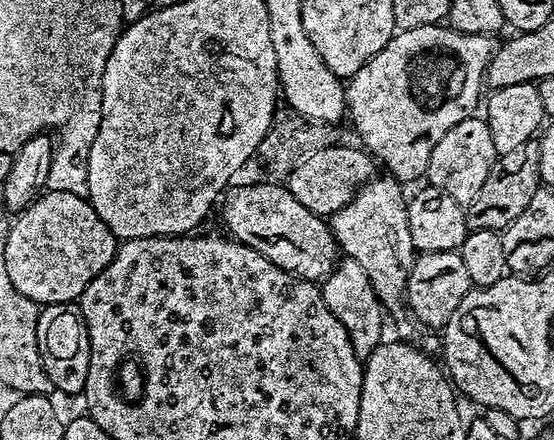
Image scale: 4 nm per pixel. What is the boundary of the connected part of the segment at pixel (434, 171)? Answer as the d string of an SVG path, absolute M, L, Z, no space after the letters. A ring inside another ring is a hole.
M473 116L462 120L462 124L454 124L442 140L438 140L433 155L430 156L427 185L446 192L446 196L454 196L458 204L467 208L482 192L482 184L486 184L486 176L490 176L490 168L494 168L497 160L494 148L494 136L490 136L490 128L483 117Z

